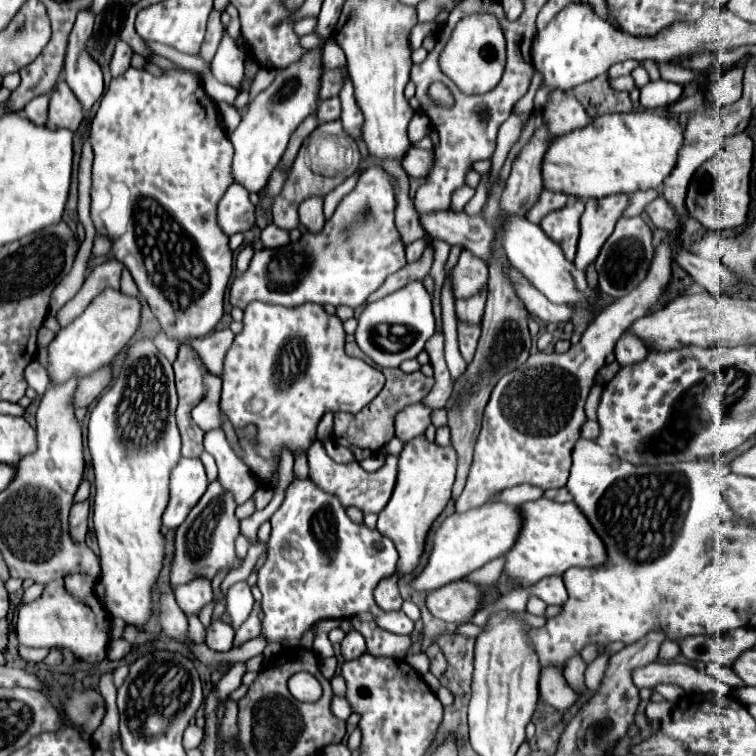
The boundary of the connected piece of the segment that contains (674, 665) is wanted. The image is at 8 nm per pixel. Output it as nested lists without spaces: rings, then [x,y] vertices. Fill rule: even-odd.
[[[651,662],[643,668],[633,670],[633,682],[637,688],[651,688],[651,690],[661,682],[671,682],[683,688],[687,694],[693,694],[693,692],[699,692],[699,694],[715,692],[721,696],[733,694],[731,686],[715,680],[703,670],[697,670],[681,662]]]

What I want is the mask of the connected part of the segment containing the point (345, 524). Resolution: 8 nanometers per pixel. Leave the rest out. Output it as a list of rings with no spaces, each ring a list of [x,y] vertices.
[[[293,480],[281,508],[271,516],[271,526],[269,556],[257,580],[263,594],[263,634],[269,642],[289,640],[289,646],[297,646],[303,632],[319,620],[349,620],[361,612],[373,614],[383,630],[411,634],[413,622],[401,610],[383,612],[373,598],[379,580],[395,574],[393,542],[377,530],[351,522],[337,496],[319,490],[311,480]]]

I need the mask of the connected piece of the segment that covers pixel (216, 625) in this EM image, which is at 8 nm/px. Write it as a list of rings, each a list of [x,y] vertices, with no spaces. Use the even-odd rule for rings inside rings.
[[[215,620],[205,628],[205,644],[217,652],[231,650],[233,636],[235,636],[235,630],[221,620]]]

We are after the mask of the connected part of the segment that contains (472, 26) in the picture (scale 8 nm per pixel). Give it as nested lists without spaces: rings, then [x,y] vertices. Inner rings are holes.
[[[479,12],[459,20],[459,26],[453,28],[453,34],[439,56],[439,66],[441,72],[445,72],[457,88],[467,94],[485,94],[493,90],[505,68],[505,38],[497,18]]]

